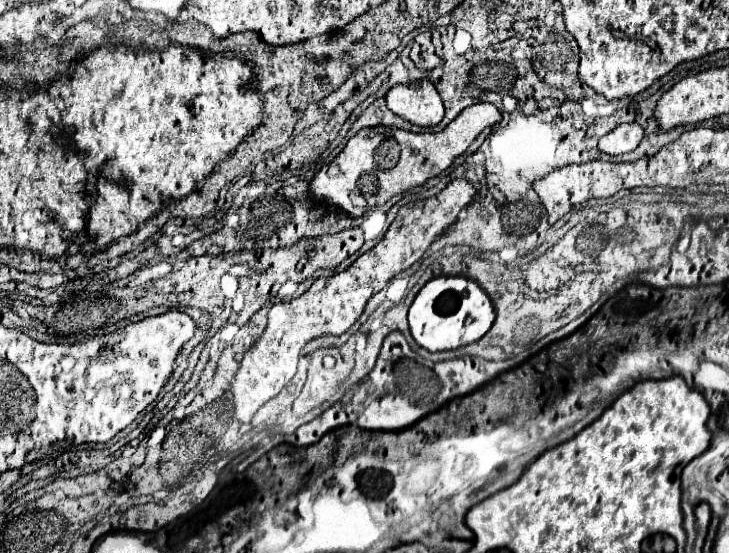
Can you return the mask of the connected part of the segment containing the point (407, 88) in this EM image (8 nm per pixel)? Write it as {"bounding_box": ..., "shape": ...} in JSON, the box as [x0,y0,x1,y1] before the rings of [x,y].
{"bounding_box":[386,80,444,126],"shape":[[[430,80],[398,84],[386,94],[388,108],[418,126],[436,126],[444,118],[444,106]]]}

